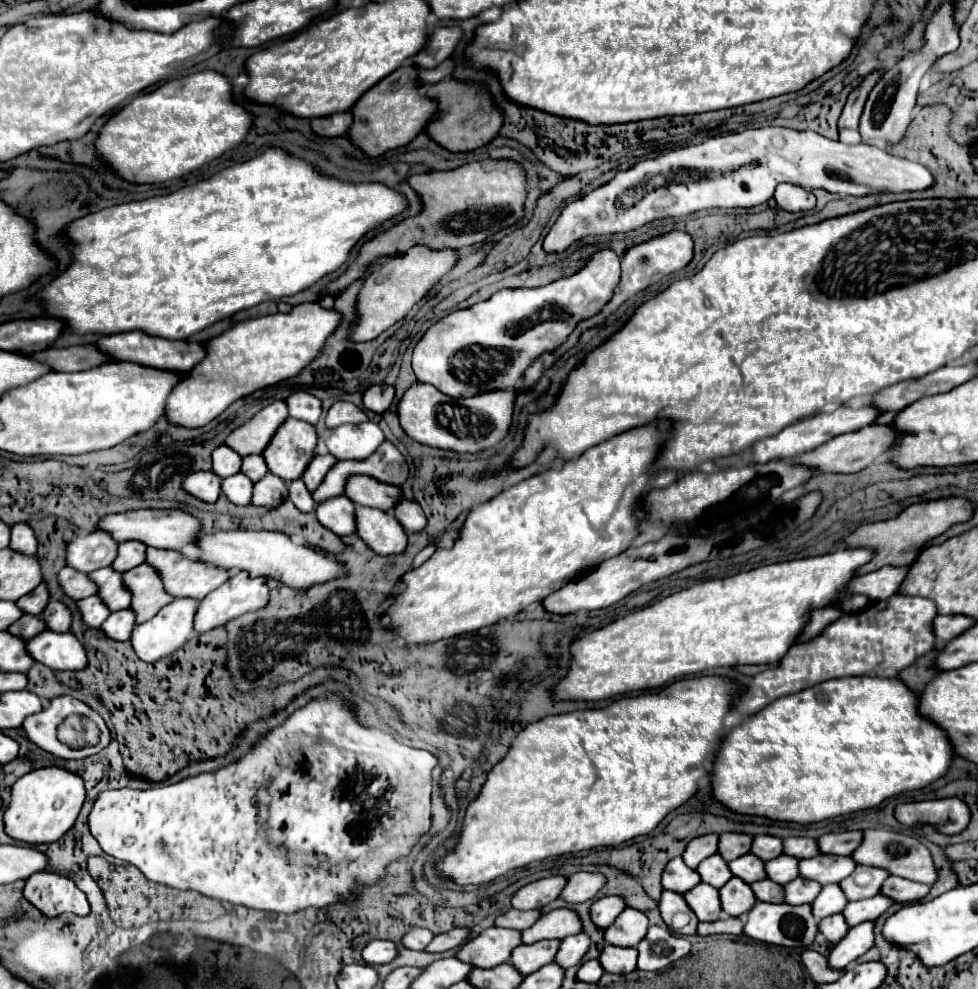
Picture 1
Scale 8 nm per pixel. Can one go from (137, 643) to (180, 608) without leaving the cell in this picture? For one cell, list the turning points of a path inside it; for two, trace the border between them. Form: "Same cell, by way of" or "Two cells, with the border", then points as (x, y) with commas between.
Same cell, by way of (155, 632)

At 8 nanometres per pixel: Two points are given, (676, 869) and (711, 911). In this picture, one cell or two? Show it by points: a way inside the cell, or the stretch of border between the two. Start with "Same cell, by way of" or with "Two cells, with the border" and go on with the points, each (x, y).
Two cells, with the border (683, 895), (687, 893), (687, 891), (694, 889), (701, 882)

